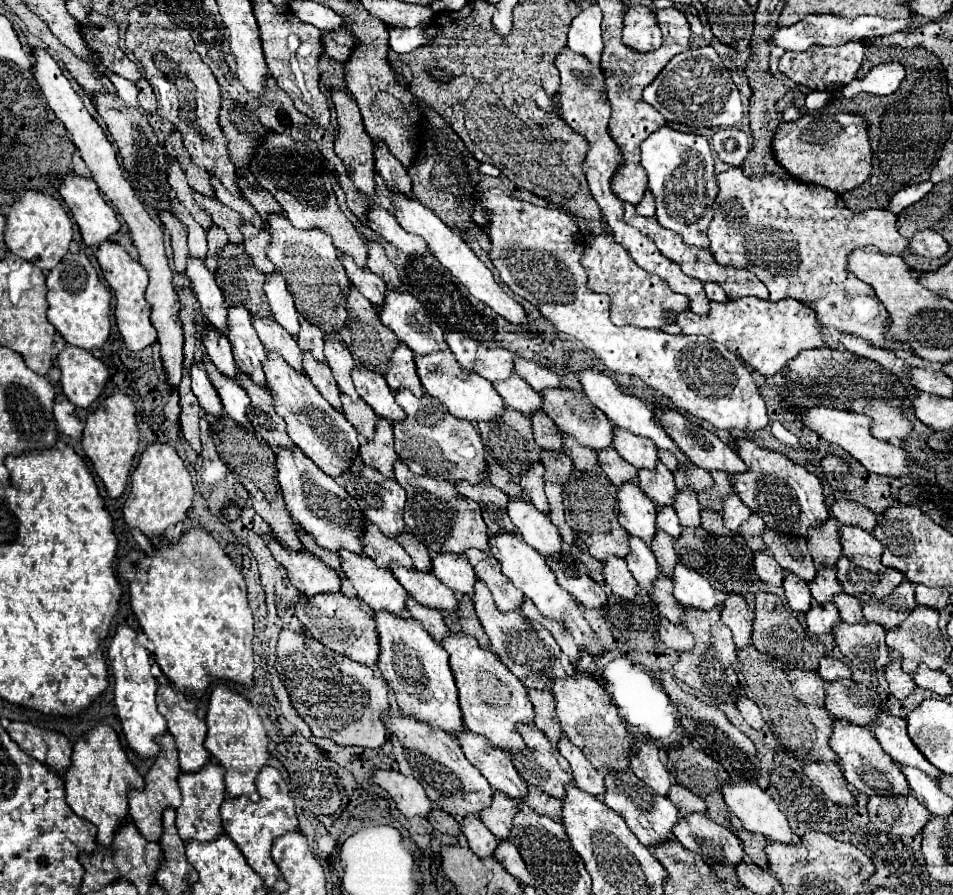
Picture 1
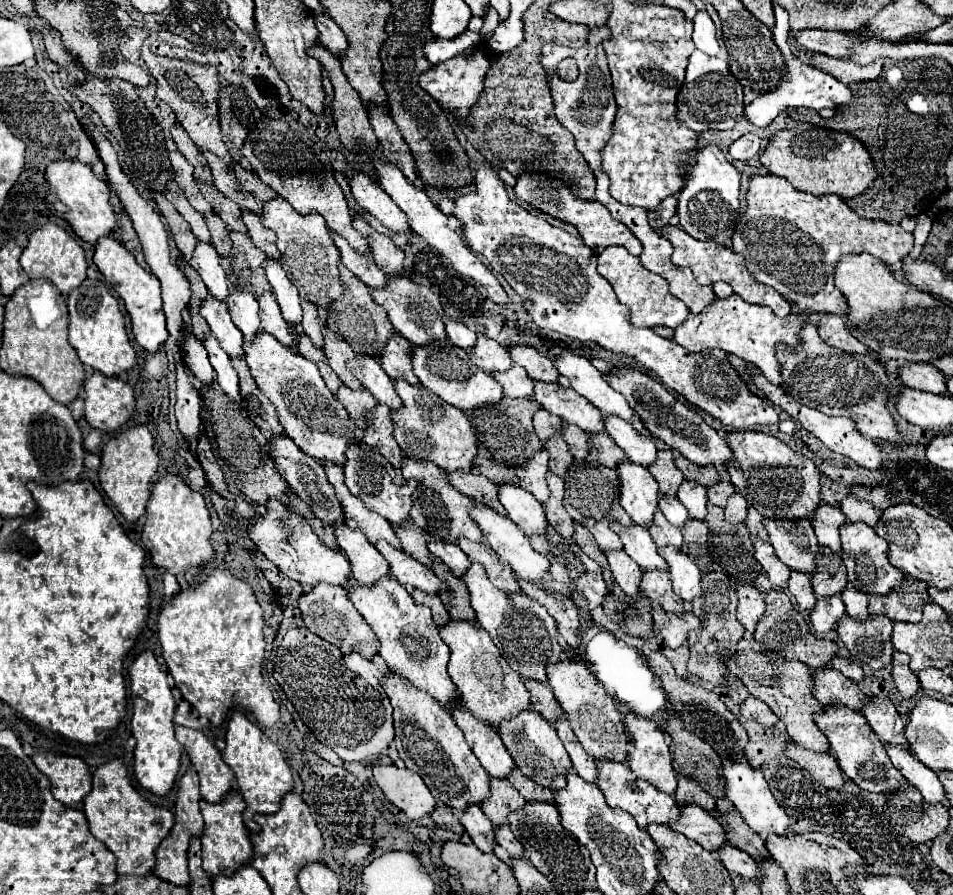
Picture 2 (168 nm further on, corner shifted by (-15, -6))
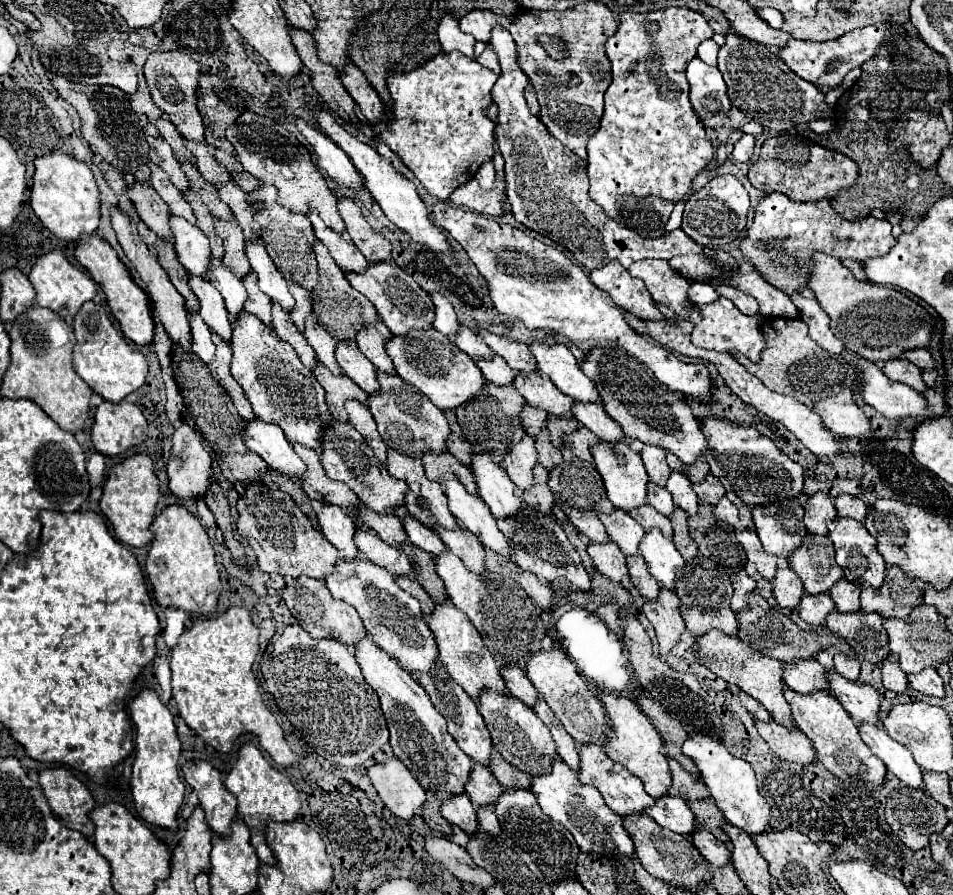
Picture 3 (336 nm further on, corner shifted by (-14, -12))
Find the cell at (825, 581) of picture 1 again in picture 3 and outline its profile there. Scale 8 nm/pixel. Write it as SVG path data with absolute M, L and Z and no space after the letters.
M808 534L802 546L792 552L790 568L802 578L808 594L826 594L842 578L842 568L834 560L834 546L828 536Z

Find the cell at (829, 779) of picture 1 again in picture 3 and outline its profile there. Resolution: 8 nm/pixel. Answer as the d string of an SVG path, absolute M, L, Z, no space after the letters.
M756 720L756 728L778 758L804 766L814 766L818 762L814 756L814 746L810 744L810 738L804 732L800 730L790 732L788 728L774 720L770 722Z

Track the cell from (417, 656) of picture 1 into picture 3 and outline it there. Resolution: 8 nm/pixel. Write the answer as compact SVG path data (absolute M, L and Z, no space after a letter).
M340 558L336 564L336 572L326 576L326 586L336 600L342 600L356 608L374 644L378 644L378 648L394 658L406 672L430 674L434 670L434 664L438 660L438 646L424 620L420 604L396 584L394 576L388 570L364 558Z

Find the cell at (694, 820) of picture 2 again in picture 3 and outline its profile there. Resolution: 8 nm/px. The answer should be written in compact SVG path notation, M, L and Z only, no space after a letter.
M664 796L656 800L652 808L646 808L646 814L652 816L656 824L660 824L666 830L672 830L680 836L690 838L696 830L696 818L694 812L688 808L688 804L682 798Z

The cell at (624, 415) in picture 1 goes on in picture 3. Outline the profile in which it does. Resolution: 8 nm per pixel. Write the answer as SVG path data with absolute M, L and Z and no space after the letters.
M534 342L530 350L538 362L538 370L548 376L556 384L556 388L562 390L566 396L570 396L572 400L602 404L598 388L594 388L594 382L584 376L580 362L564 344L546 346Z

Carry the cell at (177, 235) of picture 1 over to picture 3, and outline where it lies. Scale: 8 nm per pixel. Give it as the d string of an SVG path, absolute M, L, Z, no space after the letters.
M150 182L134 184L128 188L128 196L136 206L136 212L140 214L142 222L162 240L172 242L174 236L170 232L170 210L158 196L158 192L152 188Z

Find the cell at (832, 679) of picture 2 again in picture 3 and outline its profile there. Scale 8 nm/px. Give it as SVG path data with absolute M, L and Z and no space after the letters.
M798 660L796 664L784 666L784 682L788 688L810 694L816 690L828 690L830 672L818 660Z

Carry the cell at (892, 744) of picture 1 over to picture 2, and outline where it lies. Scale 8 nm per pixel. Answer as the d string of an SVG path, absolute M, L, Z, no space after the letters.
M871 696L859 710L869 726L873 728L873 732L883 740L883 742L891 742L891 744L899 744L899 746L907 746L907 740L903 738L903 726L907 724L907 716L901 716L895 706L885 700L885 696Z

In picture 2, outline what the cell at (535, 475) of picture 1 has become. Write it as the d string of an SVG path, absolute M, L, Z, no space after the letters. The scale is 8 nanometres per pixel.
M537 450L537 454L531 454L523 466L515 466L513 474L519 480L519 486L531 492L539 502L545 502L549 498L549 488L545 484L545 474L549 470L547 466L549 454L547 450Z

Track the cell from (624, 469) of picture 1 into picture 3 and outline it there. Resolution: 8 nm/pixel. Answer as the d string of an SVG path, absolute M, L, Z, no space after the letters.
M580 428L578 432L564 436L564 440L566 440L566 446L568 446L580 460L586 460L586 462L592 462L590 448L592 448L594 444L600 444L600 438L596 438L588 428Z

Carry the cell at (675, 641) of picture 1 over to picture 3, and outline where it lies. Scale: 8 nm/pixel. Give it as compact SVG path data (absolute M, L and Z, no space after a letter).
M666 588L660 590L660 596L656 602L646 602L642 606L646 618L650 620L650 624L656 630L656 638L660 644L662 652L670 652L678 642L680 636L686 630L686 622L682 620L680 614L680 600L676 596L676 592L670 592Z

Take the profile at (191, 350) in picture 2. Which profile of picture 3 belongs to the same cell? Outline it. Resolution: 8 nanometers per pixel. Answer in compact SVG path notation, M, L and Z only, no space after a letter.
M114 210L112 212L112 228L118 236L118 242L122 246L122 250L126 252L128 260L134 264L136 272L140 274L140 278L144 280L144 284L148 286L148 292L150 292L150 298L154 300L154 312L156 316L162 320L164 324L164 330L168 332L168 336L172 338L172 342L180 344L182 348L186 348L186 352L192 352L192 336L190 336L190 324L188 324L188 312L186 312L186 306L184 306L184 298L178 294L178 290L170 284L168 280L168 274L166 270L158 264L158 260L148 252L148 246L144 244L144 240L140 238L136 226L130 222L130 218L126 214L122 214L120 210Z

